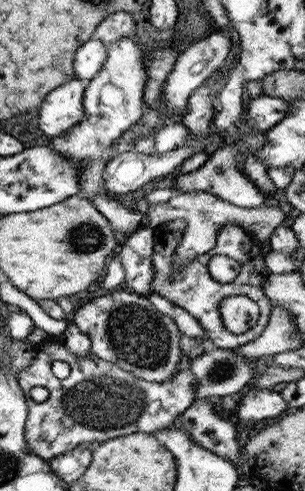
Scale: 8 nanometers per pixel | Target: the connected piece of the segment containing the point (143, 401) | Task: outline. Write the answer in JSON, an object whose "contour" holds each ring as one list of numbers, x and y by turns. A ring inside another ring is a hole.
{"contour":[[47,335,47,338,38,345,36,359,31,361,31,365,27,369,21,369,17,379,28,407,24,427,25,440,27,440,27,446,44,460,50,460,81,443,101,443,135,432,155,435,157,430,174,427,176,416,180,416,193,403,195,388,197,388,197,381,187,365,173,375,173,379,169,379,165,383,153,383,145,381,141,377,135,377,133,373,123,371,119,365,107,363,90,352,87,357,77,357,67,349,62,341,62,336,54,335],[53,361,66,361,70,365,70,375,65,379,56,377,51,372],[33,387,45,387,49,391,48,398,41,403,35,402,29,395]]}

